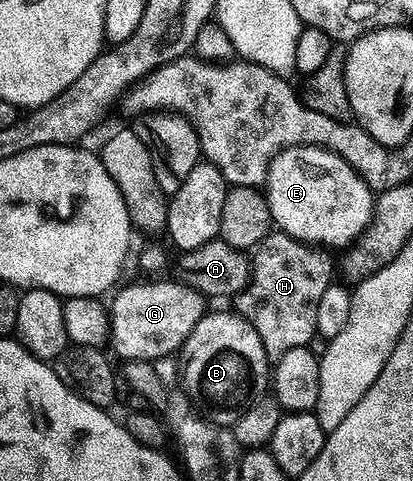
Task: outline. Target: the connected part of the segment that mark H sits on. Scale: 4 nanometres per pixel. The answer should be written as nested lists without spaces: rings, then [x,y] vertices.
[[[278,230],[272,231],[270,236],[259,243],[254,249],[251,260],[251,280],[244,286],[243,291],[234,297],[233,308],[239,315],[247,319],[257,330],[257,338],[265,346],[268,357],[277,358],[294,348],[305,348],[310,345],[311,340],[317,335],[317,301],[321,294],[333,282],[333,260],[331,264],[330,251],[316,246],[314,243],[304,243],[301,240],[294,240],[291,236]]]

